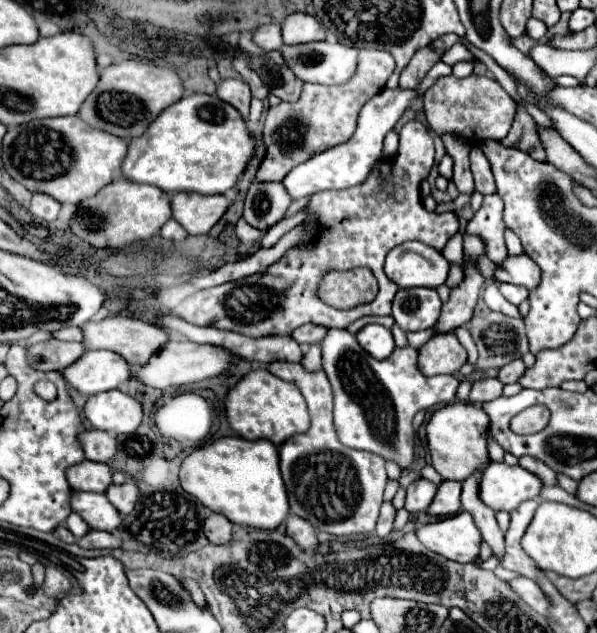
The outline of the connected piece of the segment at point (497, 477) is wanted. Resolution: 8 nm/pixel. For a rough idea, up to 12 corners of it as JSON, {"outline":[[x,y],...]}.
{"outline":[[490,463],[480,499],[494,511],[514,511],[536,499],[540,479],[520,465]]}

